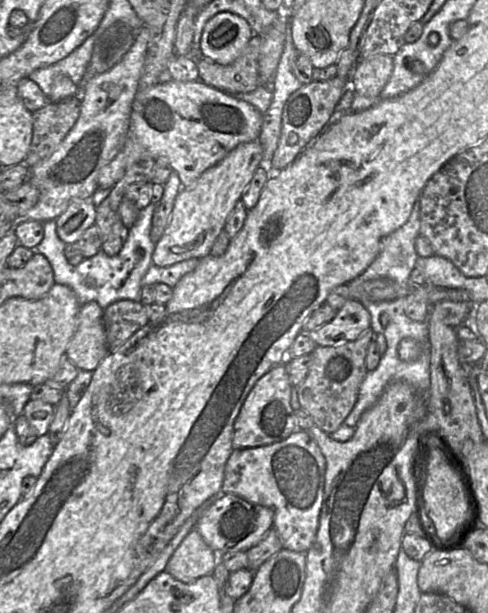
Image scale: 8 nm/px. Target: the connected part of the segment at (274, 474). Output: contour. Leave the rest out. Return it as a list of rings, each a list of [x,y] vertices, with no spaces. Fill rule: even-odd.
[[[303,430],[265,446],[234,449],[226,462],[223,494],[235,494],[270,508],[282,547],[306,553],[315,540],[323,503],[326,460],[312,436]]]

